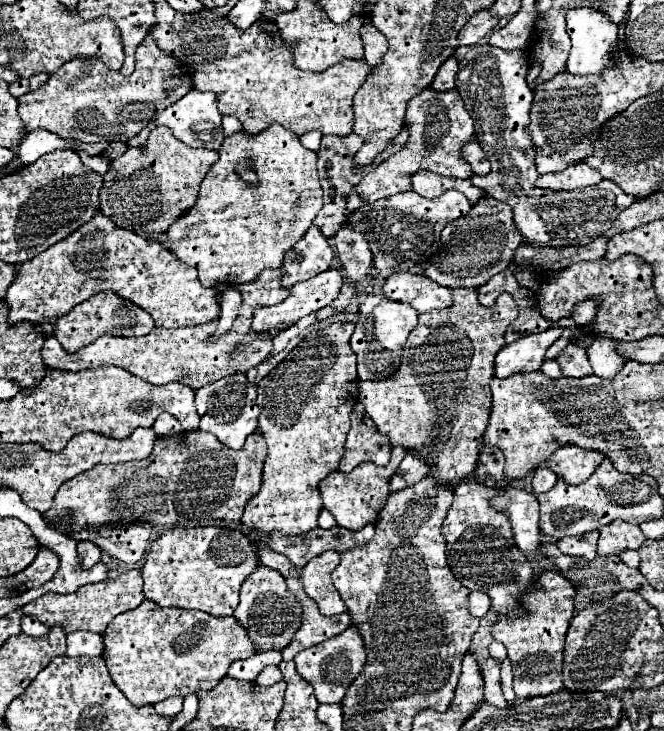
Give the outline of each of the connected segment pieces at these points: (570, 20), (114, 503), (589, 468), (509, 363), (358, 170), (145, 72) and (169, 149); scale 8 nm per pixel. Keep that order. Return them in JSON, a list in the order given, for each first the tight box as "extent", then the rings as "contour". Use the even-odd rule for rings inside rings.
[{"extent":[565,8,617,74],"contour":[[[571,8],[565,16],[567,34],[571,38],[571,54],[567,60],[567,72],[571,74],[597,74],[611,64],[609,48],[617,42],[617,26],[611,18],[593,8]]]},{"extent":[43,430,267,532],"contour":[[[193,430],[175,436],[157,438],[153,454],[145,460],[95,466],[65,484],[55,494],[51,510],[43,514],[45,522],[59,532],[67,528],[93,528],[101,524],[163,524],[175,526],[187,520],[227,518],[239,522],[245,504],[261,488],[261,472],[267,456],[265,440],[259,432],[251,434],[241,450],[231,450],[215,436]],[[67,512],[73,512],[71,524]]]},{"extent":[541,446,601,484],"contour":[[[563,446],[555,452],[555,456],[543,462],[541,468],[551,468],[567,484],[581,484],[593,474],[601,460],[601,452],[589,452],[579,446]]]},{"extent":[495,328,563,378],"contour":[[[549,328],[539,334],[525,336],[501,348],[495,356],[495,376],[507,378],[517,372],[539,370],[545,362],[547,348],[563,334],[563,328]]]},{"extent":[313,128,407,236],"contour":[[[407,128],[401,130],[401,134],[397,138],[393,138],[387,144],[387,148],[367,166],[359,166],[353,162],[353,154],[364,144],[364,139],[360,136],[353,134],[347,134],[347,136],[323,136],[321,140],[321,148],[319,148],[319,162],[317,162],[317,170],[319,170],[319,182],[321,182],[321,188],[323,188],[323,208],[319,210],[319,214],[315,216],[313,224],[317,228],[321,228],[323,236],[327,236],[329,232],[339,232],[339,228],[345,226],[347,222],[347,216],[351,216],[351,212],[355,212],[357,208],[361,208],[361,198],[357,194],[353,194],[351,190],[355,188],[355,184],[359,184],[359,180],[369,172],[369,168],[375,168],[379,166],[381,162],[385,162],[391,154],[399,152],[405,142],[407,142]]]},{"extent":[17,34,191,144],"contour":[[[151,34],[137,48],[137,68],[131,76],[109,70],[97,58],[75,58],[63,64],[39,90],[17,98],[19,116],[27,132],[37,128],[49,130],[61,138],[71,138],[87,144],[131,140],[149,120],[155,120],[163,108],[181,100],[189,90],[191,72],[179,66],[179,60],[163,52]]]},{"extent":[101,126,217,234],"contour":[[[157,126],[149,136],[147,150],[127,148],[121,158],[111,160],[109,172],[103,176],[111,180],[111,190],[105,188],[101,212],[135,234],[161,234],[195,204],[199,184],[217,160],[217,150],[185,146],[167,126]]]}]

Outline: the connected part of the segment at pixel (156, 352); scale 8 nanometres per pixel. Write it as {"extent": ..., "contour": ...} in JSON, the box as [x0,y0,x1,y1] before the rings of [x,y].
{"extent":[43,268,287,390],"contour":[[[283,268],[275,270],[265,270],[257,276],[257,280],[245,282],[245,284],[233,284],[235,290],[241,292],[241,310],[239,316],[235,318],[235,324],[231,330],[221,334],[217,340],[211,340],[211,334],[217,328],[217,320],[211,324],[203,326],[185,326],[185,328],[155,328],[151,334],[141,336],[141,338],[115,338],[115,336],[101,336],[93,344],[77,350],[75,354],[67,354],[63,346],[57,342],[55,336],[45,340],[43,346],[43,360],[49,368],[59,368],[59,370],[69,370],[69,372],[79,372],[79,370],[89,370],[95,366],[119,366],[125,368],[127,372],[143,378],[145,382],[151,384],[169,384],[169,382],[181,382],[191,386],[193,390],[199,390],[205,384],[211,384],[215,380],[233,376],[237,372],[247,372],[249,368],[255,368],[261,364],[271,352],[273,352],[273,338],[263,336],[259,332],[253,332],[251,328],[251,316],[255,308],[263,306],[273,306],[279,304],[287,298],[287,288],[281,286],[283,278]]]}

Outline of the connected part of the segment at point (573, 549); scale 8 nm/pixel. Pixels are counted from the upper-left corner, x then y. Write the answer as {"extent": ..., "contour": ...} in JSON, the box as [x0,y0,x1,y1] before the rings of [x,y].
{"extent":[559,530,599,560],"contour":[[[593,530],[593,532],[585,532],[585,534],[579,534],[579,536],[571,536],[571,538],[563,538],[559,540],[559,550],[563,554],[569,554],[569,556],[581,556],[581,558],[587,558],[587,560],[593,560],[597,556],[595,548],[597,548],[597,538],[599,538],[599,532]]]}

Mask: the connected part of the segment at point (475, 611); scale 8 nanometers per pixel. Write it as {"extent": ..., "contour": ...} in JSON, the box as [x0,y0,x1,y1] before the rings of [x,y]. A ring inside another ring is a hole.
{"extent":[469,592,491,618],"contour":[[[471,592],[469,594],[469,608],[475,618],[483,618],[491,606],[491,598],[483,592]]]}

